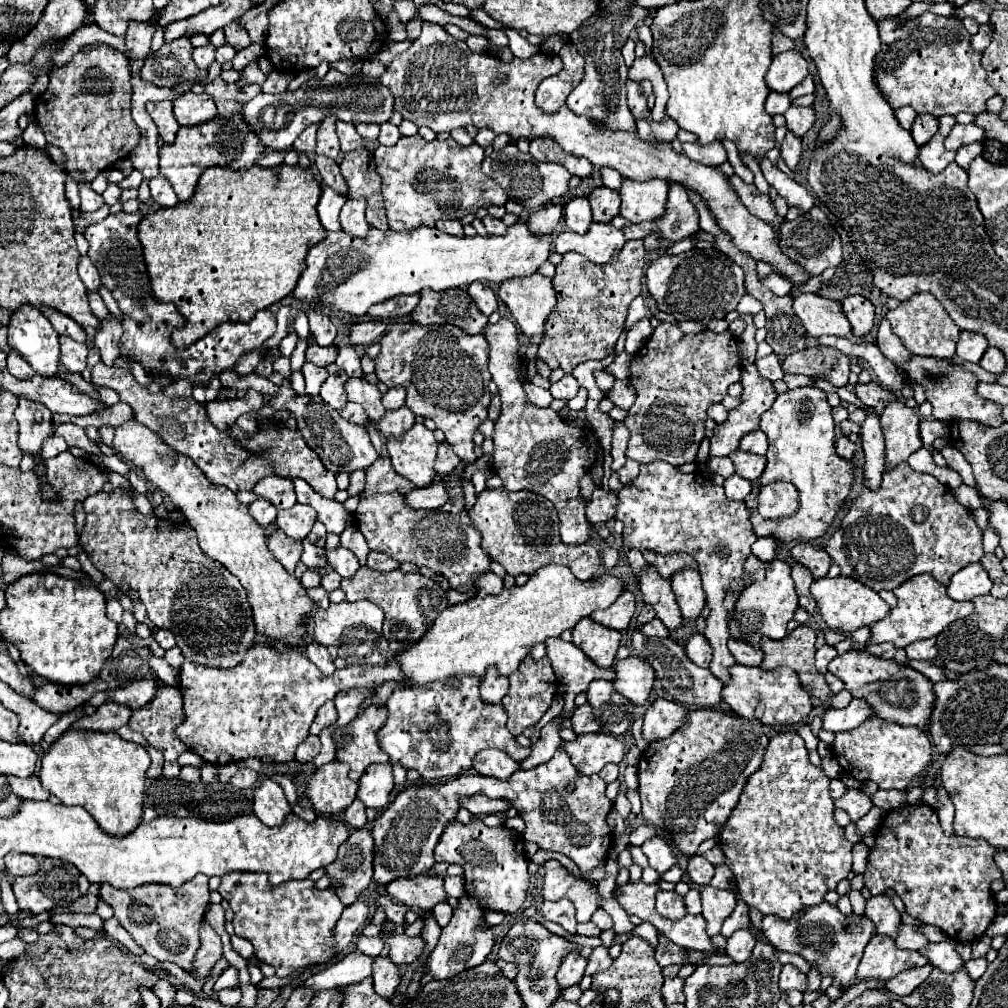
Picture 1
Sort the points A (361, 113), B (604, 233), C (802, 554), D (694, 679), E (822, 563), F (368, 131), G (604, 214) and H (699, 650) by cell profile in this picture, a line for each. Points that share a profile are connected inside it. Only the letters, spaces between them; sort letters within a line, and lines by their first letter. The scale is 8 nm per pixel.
A
B
C E
D
F
G
H

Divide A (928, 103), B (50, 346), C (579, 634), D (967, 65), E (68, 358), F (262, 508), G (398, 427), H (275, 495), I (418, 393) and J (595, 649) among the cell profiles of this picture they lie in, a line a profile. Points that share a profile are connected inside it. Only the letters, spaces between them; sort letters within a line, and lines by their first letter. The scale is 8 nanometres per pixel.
A D
B
C J
E
F
G
H
I

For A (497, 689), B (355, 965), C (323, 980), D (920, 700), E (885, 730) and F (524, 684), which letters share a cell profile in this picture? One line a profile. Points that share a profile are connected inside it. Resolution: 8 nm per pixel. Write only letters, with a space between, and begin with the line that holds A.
A
B C
D
E
F

